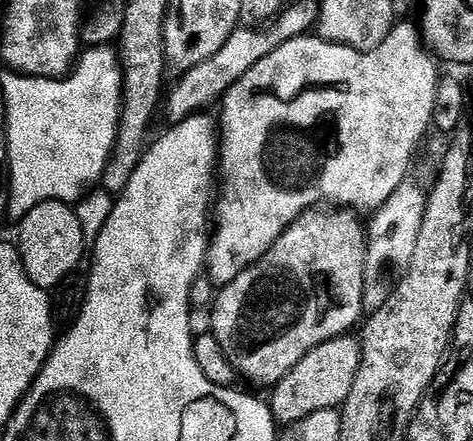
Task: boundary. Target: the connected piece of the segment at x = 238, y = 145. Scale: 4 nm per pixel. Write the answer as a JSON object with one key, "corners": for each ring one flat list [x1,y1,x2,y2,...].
{"corners":[[400,20,389,31,381,44,373,51,361,53,358,49,351,49,348,45,334,45,332,41,325,41,318,35,304,35,294,37,289,43,277,47,257,67,243,76,243,78,227,92,221,102,223,114,217,117,217,136,219,139,219,164,217,177,221,184,217,189,217,200,213,205,213,232,209,237,207,247,206,272,216,281,216,286,222,287,233,283,237,275,241,275,257,262,277,243,280,235,308,209,316,207,342,207,350,209,356,214,374,214,375,211,393,195,393,191,408,180,411,169,411,156,419,145,419,140,432,128,431,116,434,113,435,95,439,90,441,78,435,70,437,61,421,40,421,33,409,22]]}

